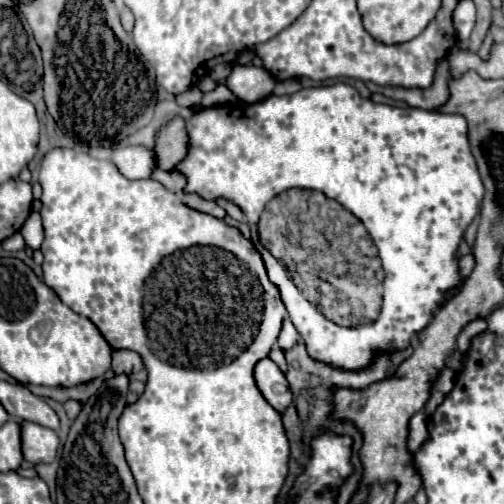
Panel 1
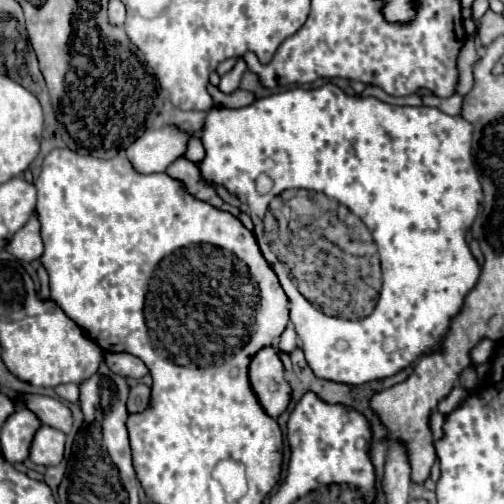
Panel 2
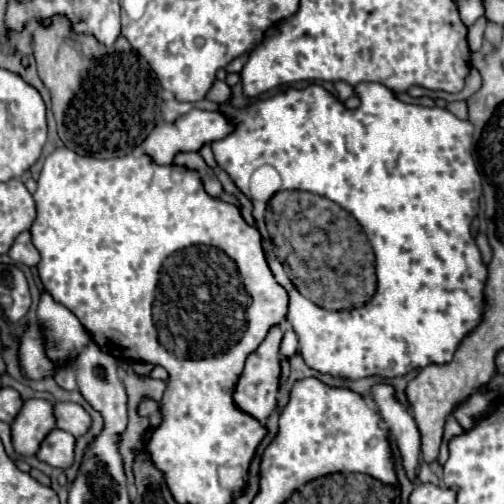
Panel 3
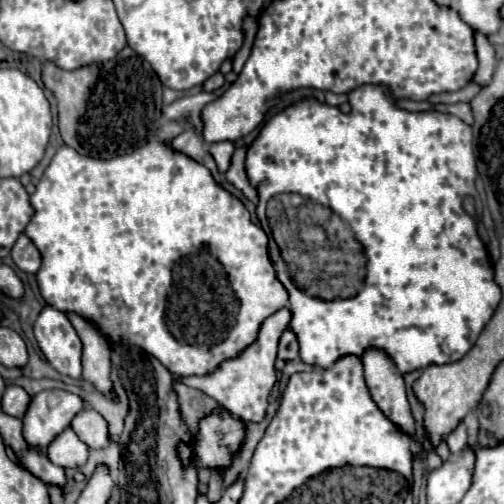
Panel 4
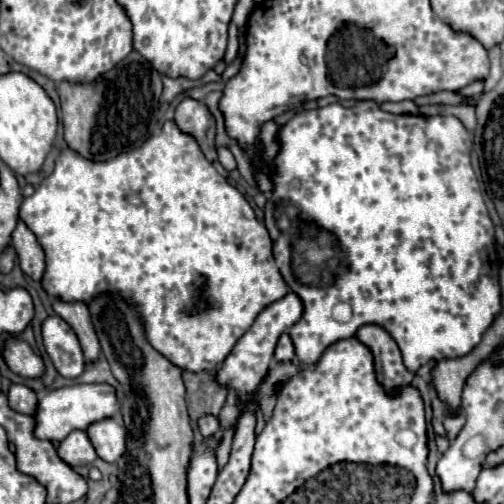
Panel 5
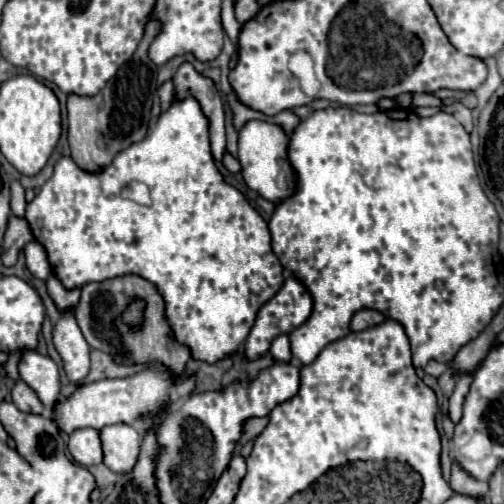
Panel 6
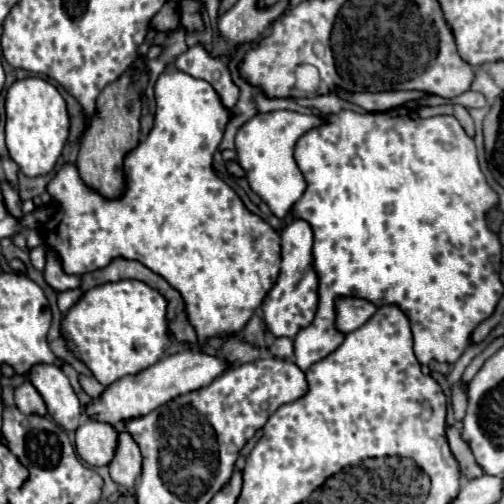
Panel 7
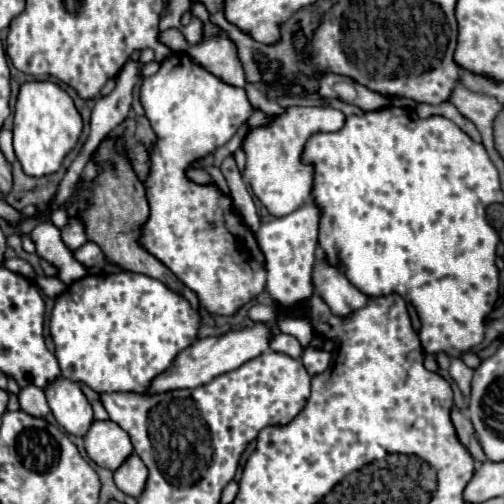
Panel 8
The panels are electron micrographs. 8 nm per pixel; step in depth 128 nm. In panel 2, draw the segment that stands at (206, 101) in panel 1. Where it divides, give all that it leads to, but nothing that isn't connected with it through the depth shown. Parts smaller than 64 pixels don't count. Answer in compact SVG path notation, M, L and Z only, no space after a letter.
M238 58L238 60L236 60L236 66L234 66L228 74L224 74L224 76L220 78L220 84L218 84L220 92L224 92L224 94L232 94L234 90L238 90L238 86L240 86L240 78L242 78L244 70L246 70L246 60L244 60L244 58Z

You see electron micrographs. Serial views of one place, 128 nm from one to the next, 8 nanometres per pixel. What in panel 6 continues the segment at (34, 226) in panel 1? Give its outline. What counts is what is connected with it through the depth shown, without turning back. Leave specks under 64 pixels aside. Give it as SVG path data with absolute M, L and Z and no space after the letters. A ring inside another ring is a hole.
M12 182L12 214L16 218L24 218L24 208L26 208L24 188L20 186L20 182ZM32 240L32 242L26 244L24 256L26 256L26 268L30 270L30 274L36 276L36 278L40 278L40 280L48 280L52 268L48 264L44 248L36 240Z

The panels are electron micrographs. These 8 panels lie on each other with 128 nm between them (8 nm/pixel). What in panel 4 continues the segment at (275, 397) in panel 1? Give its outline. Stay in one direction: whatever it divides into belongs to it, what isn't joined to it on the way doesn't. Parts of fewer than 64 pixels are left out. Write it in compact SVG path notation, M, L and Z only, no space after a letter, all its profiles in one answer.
M288 308L278 310L276 314L272 314L270 318L264 320L260 334L256 338L254 344L250 344L238 358L228 360L224 364L220 364L212 374L208 376L186 376L186 378L178 378L182 384L190 386L190 388L198 388L204 394L212 396L218 404L222 404L232 416L242 418L244 422L262 422L266 416L266 408L268 408L268 398L270 398L270 390L276 384L276 348L278 348L278 340L282 336L282 332L288 328L290 322L290 312Z

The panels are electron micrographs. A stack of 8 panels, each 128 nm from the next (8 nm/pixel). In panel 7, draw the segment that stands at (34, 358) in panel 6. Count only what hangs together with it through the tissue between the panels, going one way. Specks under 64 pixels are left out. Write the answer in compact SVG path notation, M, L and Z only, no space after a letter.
M34 364L28 380L44 398L50 416L66 430L76 430L82 422L82 406L66 374L56 364Z

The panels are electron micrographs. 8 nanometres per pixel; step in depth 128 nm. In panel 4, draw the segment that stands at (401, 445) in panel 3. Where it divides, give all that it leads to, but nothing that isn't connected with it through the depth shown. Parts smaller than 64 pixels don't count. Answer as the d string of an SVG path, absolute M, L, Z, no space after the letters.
M368 350L362 358L364 378L376 406L392 420L406 436L416 438L416 424L406 400L402 374L392 360L380 350Z

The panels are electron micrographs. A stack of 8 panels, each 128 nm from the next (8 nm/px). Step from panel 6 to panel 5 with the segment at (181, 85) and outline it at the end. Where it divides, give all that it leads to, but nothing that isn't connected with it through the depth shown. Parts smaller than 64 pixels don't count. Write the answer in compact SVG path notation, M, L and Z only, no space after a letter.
M184 100L176 108L174 122L184 134L190 134L200 150L204 152L206 160L216 162L216 146L214 146L214 118L202 102Z

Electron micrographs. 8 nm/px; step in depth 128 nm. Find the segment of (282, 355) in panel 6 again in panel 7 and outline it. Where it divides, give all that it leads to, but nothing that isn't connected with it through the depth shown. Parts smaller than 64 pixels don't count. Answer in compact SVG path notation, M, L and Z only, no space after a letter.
M276 338L274 344L270 346L270 352L276 358L284 358L284 360L292 360L294 358L294 344L290 338Z

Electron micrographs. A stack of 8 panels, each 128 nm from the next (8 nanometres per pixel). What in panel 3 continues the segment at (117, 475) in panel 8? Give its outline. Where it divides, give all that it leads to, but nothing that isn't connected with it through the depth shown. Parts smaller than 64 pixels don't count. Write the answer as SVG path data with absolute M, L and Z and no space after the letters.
M54 402L56 426L70 432L72 436L82 436L90 426L88 412L74 402Z

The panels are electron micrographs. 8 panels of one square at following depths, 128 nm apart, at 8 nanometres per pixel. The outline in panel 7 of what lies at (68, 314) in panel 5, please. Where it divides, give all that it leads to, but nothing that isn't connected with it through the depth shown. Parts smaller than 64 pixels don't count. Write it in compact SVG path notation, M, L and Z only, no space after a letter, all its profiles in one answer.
M48 250L48 262L44 268L44 278L48 282L48 286L56 292L66 292L66 290L74 290L80 286L80 276L68 276L62 266L60 260L56 258L54 252Z

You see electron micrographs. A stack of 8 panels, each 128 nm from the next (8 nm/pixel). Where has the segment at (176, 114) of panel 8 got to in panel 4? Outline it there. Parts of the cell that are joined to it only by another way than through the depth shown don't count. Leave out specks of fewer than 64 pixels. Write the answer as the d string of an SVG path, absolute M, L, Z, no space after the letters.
M152 142L144 148L116 156L110 160L94 160L88 156L80 156L74 148L62 146L54 154L52 162L44 170L40 182L36 184L36 192L30 196L30 202L36 210L34 218L26 226L26 236L34 242L34 246L42 254L42 268L36 274L40 294L46 300L46 304L62 310L62 312L76 312L78 316L84 316L84 320L96 324L100 328L102 336L116 346L118 338L122 344L132 344L138 348L144 348L144 352L156 356L174 376L206 376L208 372L214 372L224 360L232 360L248 348L260 330L260 324L272 316L274 312L288 306L288 292L282 286L282 282L274 274L274 266L268 256L268 236L264 230L256 224L252 224L248 210L244 204L228 194L220 184L214 182L208 168L194 162L192 158L174 152L164 142Z

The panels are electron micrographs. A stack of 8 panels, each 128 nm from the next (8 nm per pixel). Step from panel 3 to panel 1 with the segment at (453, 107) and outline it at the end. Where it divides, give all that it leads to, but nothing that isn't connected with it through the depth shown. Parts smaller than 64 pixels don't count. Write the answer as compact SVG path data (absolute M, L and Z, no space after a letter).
M442 58L436 66L434 82L426 90L412 90L412 106L422 110L436 110L448 100L448 58Z

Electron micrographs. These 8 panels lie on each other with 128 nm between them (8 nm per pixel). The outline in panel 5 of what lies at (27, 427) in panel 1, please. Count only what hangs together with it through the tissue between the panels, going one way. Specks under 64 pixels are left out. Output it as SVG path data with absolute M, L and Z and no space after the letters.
M84 430L70 432L60 444L58 444L58 456L68 464L68 466L88 466L96 458L96 450L90 444L88 436Z

